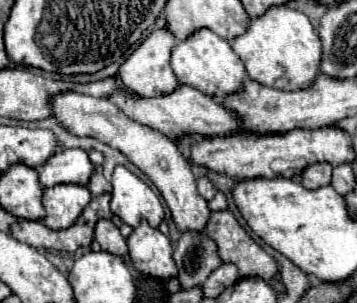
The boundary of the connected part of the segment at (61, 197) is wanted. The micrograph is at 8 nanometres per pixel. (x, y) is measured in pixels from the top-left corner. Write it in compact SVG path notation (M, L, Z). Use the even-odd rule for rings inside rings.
M54 185L50 189L44 189L44 225L54 231L68 229L80 217L90 199L92 195L84 185Z

